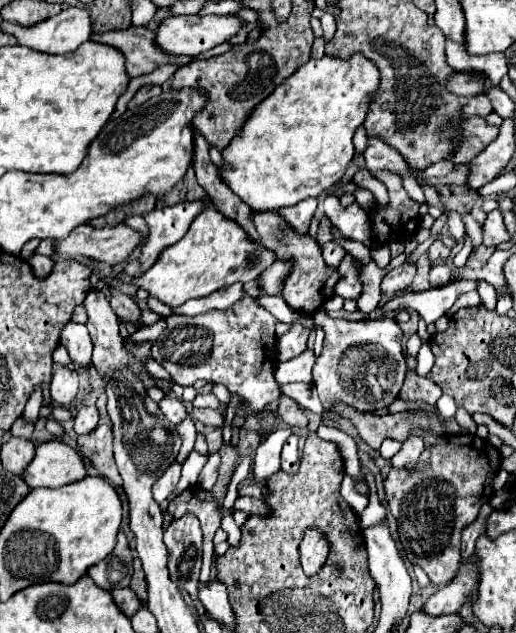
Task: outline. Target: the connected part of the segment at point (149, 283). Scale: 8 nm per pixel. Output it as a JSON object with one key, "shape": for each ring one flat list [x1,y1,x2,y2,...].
{"shape":[[207,207,193,219,189,231,159,255,155,265,143,277,136,279,120,272,117,279,145,289,149,297,155,297,169,307,179,307,189,299,207,297,231,283,249,283,259,277,259,273,263,273,273,261,275,253,259,243,251,243,247,233,235,221,229,221,213,207]]}

